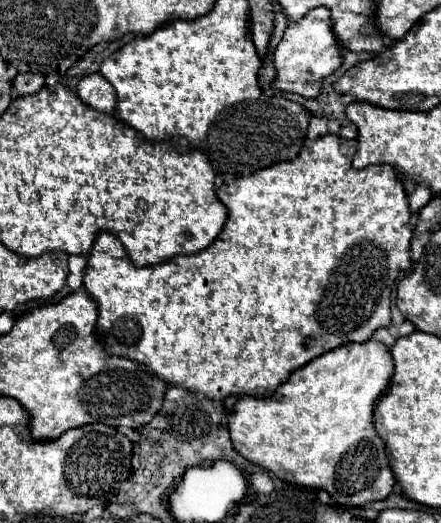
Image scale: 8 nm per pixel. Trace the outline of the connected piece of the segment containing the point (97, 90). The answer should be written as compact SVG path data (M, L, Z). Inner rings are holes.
M100 73L84 77L76 87L76 95L80 97L80 101L84 101L84 105L88 105L94 111L108 115L114 111L116 93Z

